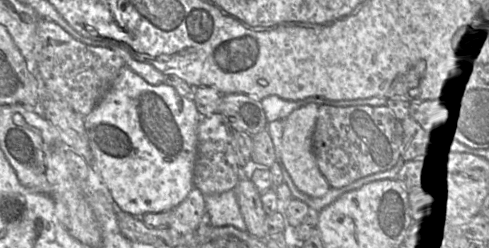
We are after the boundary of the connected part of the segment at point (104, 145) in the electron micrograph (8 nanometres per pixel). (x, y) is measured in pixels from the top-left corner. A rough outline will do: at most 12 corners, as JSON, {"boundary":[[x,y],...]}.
{"boundary":[[125,65],[84,116],[91,169],[133,217],[194,187],[191,97]]}

